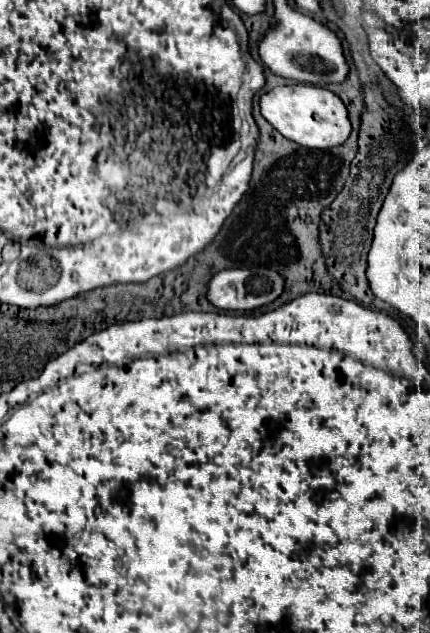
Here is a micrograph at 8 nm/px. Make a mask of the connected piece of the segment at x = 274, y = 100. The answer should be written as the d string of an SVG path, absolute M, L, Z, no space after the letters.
M309 84L277 86L271 92L263 94L259 104L261 104L261 114L275 130L279 130L285 138L305 148L327 150L343 144L351 134L351 120L345 104L341 102L339 96L335 96L327 88L317 88Z

